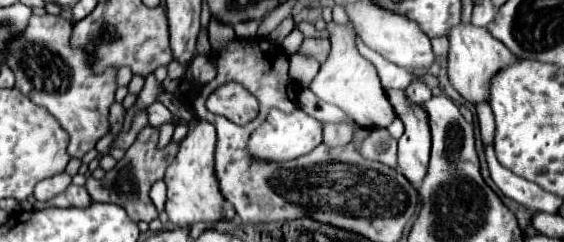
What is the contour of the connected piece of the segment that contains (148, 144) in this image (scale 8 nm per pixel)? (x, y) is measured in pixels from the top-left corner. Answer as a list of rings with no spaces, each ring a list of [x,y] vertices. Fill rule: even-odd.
[[[147,125],[135,139],[135,143],[127,149],[125,157],[121,161],[115,163],[113,169],[109,169],[103,179],[95,179],[95,177],[89,177],[87,179],[87,185],[85,189],[89,191],[91,199],[93,201],[101,201],[101,203],[117,203],[119,207],[123,207],[127,211],[127,215],[133,219],[133,221],[153,221],[159,217],[151,197],[149,197],[149,189],[155,181],[163,179],[167,167],[171,165],[171,161],[175,159],[173,151],[171,149],[159,149],[157,147],[157,139],[159,139],[159,133],[155,127]]]

